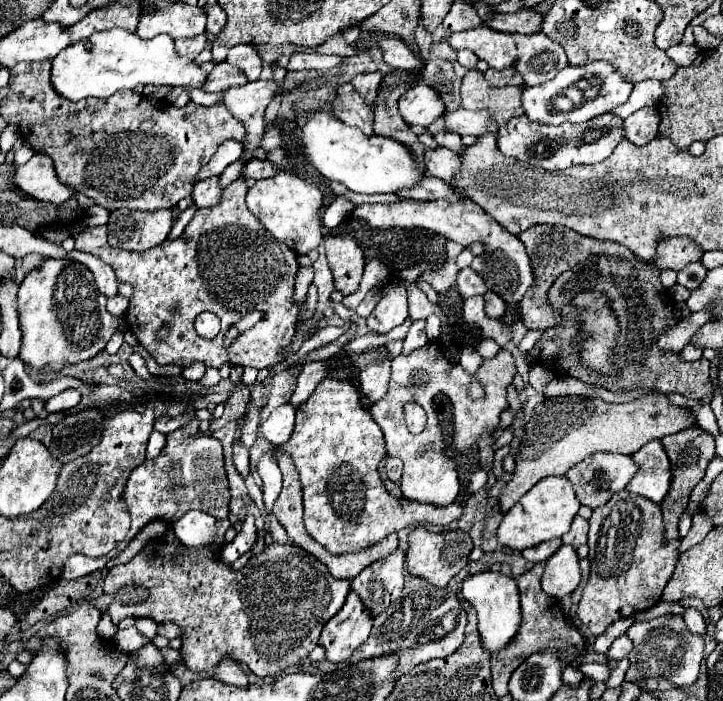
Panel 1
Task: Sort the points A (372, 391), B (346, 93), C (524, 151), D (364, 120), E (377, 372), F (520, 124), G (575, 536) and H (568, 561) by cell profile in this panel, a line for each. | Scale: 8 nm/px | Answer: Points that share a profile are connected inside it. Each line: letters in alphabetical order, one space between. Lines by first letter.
A E
B D
C F
G
H

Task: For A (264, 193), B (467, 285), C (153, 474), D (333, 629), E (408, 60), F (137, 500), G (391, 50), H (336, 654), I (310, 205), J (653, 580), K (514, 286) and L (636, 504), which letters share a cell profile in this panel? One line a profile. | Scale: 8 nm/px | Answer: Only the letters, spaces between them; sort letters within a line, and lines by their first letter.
A I
B
C F
D H
E G
J L
K

